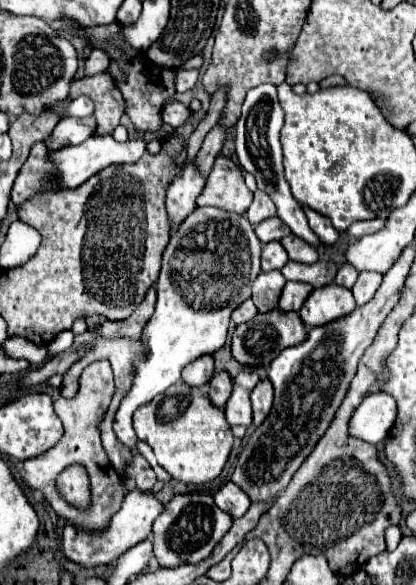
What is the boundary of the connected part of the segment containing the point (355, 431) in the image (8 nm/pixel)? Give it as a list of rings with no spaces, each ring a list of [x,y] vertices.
[[[372,393],[352,413],[348,431],[350,437],[358,441],[378,445],[390,433],[394,419],[396,419],[394,397],[390,397],[388,393]]]

